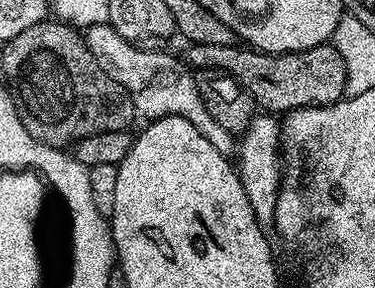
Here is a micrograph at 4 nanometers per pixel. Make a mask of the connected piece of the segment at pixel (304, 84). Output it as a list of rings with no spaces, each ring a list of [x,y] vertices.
[[[198,43],[189,44],[187,48],[182,57],[193,70],[219,71],[234,78],[261,110],[272,115],[283,115],[291,109],[305,109],[311,105],[334,105],[345,96],[346,63],[342,63],[342,55],[338,55],[331,43],[315,45],[297,53],[261,53],[258,49],[236,43]]]

